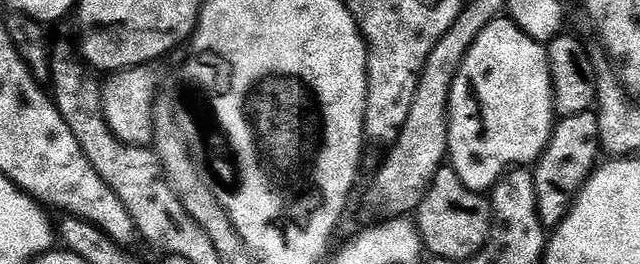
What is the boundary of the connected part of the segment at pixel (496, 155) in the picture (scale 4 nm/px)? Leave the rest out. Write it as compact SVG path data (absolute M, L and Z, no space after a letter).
M494 19L471 45L450 91L449 167L468 190L489 193L508 172L537 161L555 123L545 47L528 38L513 20Z

